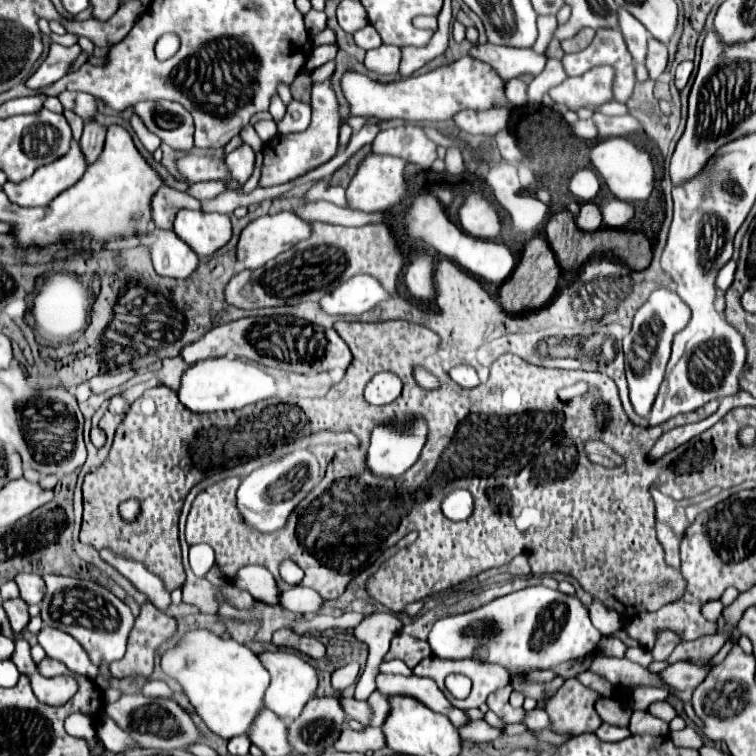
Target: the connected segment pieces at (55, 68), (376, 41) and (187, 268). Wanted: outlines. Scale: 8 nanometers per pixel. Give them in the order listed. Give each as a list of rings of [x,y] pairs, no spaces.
[[[52,44],[50,46],[50,54],[48,58],[40,64],[40,68],[26,80],[26,84],[30,88],[42,88],[46,84],[52,84],[56,80],[60,80],[62,76],[68,74],[68,70],[72,68],[72,64],[76,62],[76,58],[82,54],[80,46],[74,44],[70,48],[64,48],[60,44]]]
[[[368,24],[368,26],[364,26],[364,28],[360,28],[360,32],[354,32],[352,36],[354,36],[356,46],[360,46],[360,48],[364,48],[364,50],[378,48],[378,46],[382,44],[380,34],[378,34],[370,24]]]
[[[152,226],[146,234],[136,234],[134,238],[148,246],[154,270],[160,276],[188,278],[198,268],[198,256],[174,234],[174,230]]]

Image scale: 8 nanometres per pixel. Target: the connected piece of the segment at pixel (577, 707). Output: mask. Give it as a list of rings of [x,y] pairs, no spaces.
[[[576,678],[566,680],[560,692],[548,702],[546,712],[554,722],[554,732],[570,732],[574,736],[594,732],[602,720],[594,710],[598,694],[582,686]]]

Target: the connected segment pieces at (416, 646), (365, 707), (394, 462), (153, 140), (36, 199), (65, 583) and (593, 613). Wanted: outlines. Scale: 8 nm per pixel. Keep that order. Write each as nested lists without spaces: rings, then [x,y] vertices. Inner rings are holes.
[[[400,632],[392,638],[385,660],[389,661],[397,658],[404,660],[408,668],[414,668],[420,660],[424,660],[428,656],[432,656],[432,652],[430,652],[430,646],[424,640],[418,640],[410,634]]]
[[[342,698],[340,704],[342,704],[344,712],[348,714],[348,718],[358,720],[362,726],[370,726],[372,708],[370,708],[370,704],[366,700],[360,702],[360,700],[354,700],[354,698]]]
[[[422,418],[412,420],[404,430],[394,426],[376,426],[364,466],[374,476],[400,478],[418,460],[424,442],[426,424]]]
[[[136,114],[132,116],[132,122],[130,122],[130,124],[132,124],[132,128],[134,128],[136,136],[140,138],[140,142],[144,144],[144,148],[146,148],[148,152],[156,152],[156,150],[158,150],[158,146],[160,146],[160,138],[158,138],[158,136],[154,136],[152,132],[148,132],[148,130],[146,130],[146,126],[142,124],[142,120],[140,120]]]
[[[72,142],[72,148],[60,160],[38,168],[28,180],[22,184],[4,184],[4,192],[10,202],[18,206],[48,206],[58,194],[74,186],[82,174],[86,172],[84,156],[80,152],[78,142]]]
[[[48,574],[44,576],[44,582],[46,582],[46,596],[40,604],[40,616],[46,626],[58,628],[74,636],[82,644],[82,648],[90,654],[90,660],[96,666],[110,664],[124,656],[134,616],[120,598],[116,598],[108,588],[96,584],[94,580]]]
[[[598,600],[592,602],[590,606],[590,618],[592,618],[592,624],[600,630],[620,630],[622,628],[622,618],[608,610],[604,604],[600,604]]]

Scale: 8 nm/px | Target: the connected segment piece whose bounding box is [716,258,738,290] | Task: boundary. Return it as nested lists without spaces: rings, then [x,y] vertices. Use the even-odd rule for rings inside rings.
[[[732,258],[722,270],[720,270],[720,274],[718,274],[718,278],[716,280],[720,280],[720,290],[728,290],[730,286],[732,286],[732,282],[734,282],[734,272],[736,272],[736,258]]]

